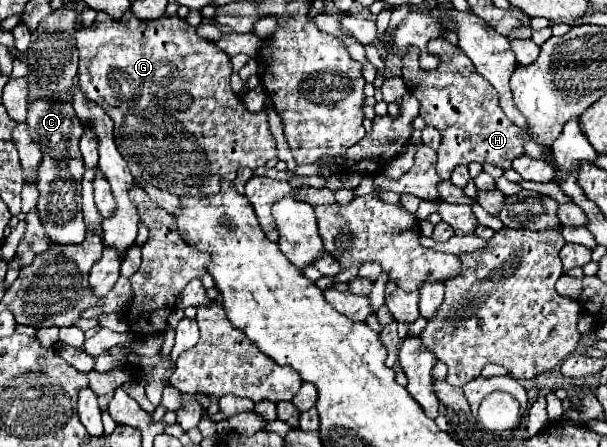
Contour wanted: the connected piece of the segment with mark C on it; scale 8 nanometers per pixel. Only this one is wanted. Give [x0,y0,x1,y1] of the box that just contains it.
[27,99,87,243]

